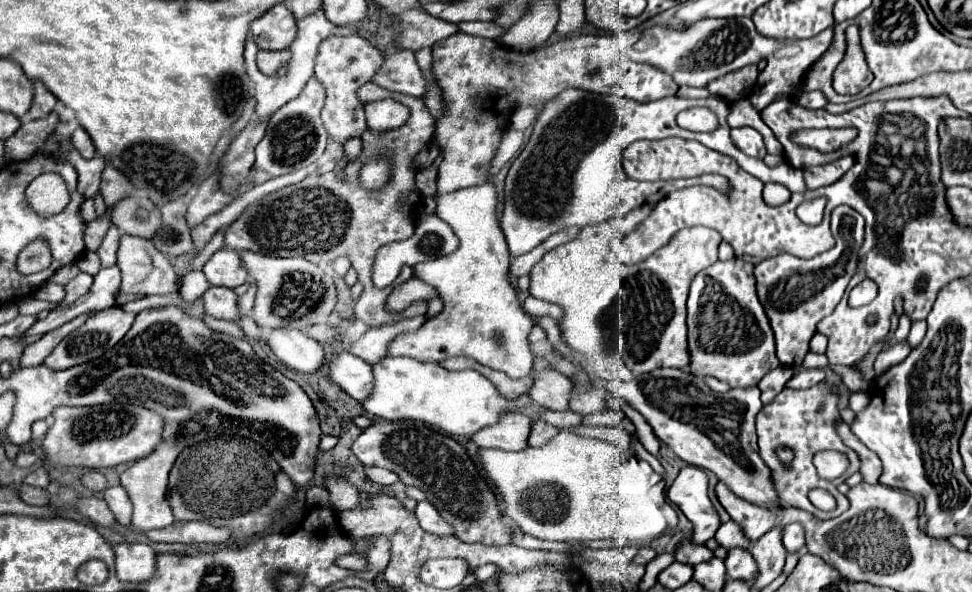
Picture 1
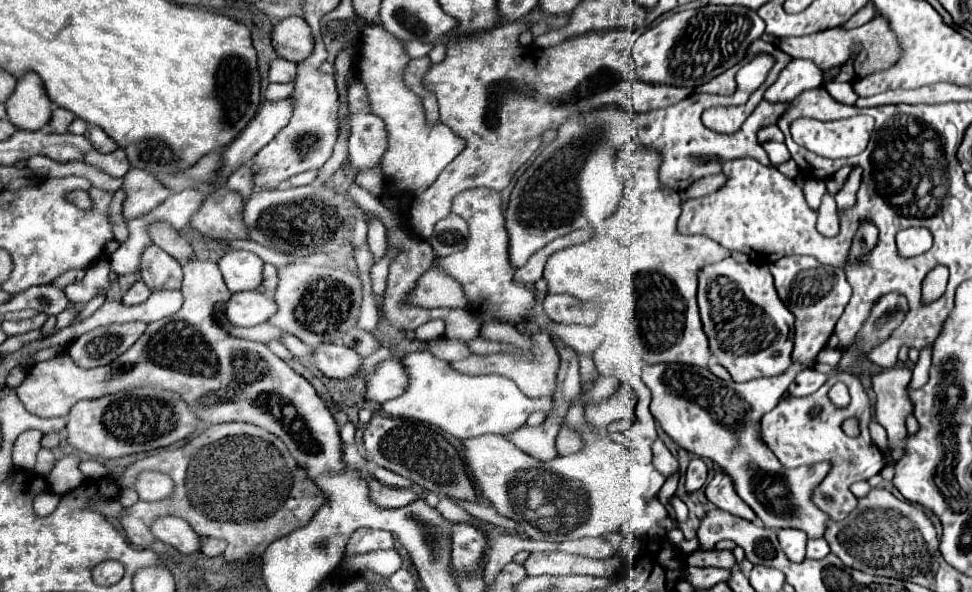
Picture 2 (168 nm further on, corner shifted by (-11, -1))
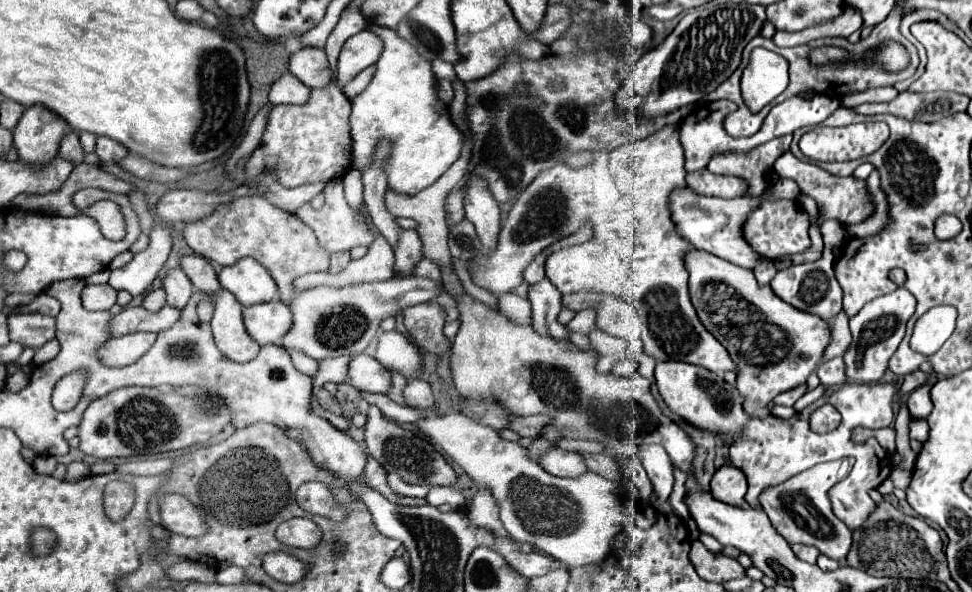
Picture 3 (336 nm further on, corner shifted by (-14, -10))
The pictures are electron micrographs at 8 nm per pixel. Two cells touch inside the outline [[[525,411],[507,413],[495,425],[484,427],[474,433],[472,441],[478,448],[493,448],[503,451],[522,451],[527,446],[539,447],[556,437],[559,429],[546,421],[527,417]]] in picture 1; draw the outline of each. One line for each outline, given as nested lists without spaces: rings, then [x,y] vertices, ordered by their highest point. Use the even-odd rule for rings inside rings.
[[[525,411],[507,413],[495,425],[484,427],[474,433],[472,441],[478,448],[493,448],[503,451],[522,451],[528,446],[530,429],[535,417],[527,417]]]
[[[535,418],[533,428],[530,429],[528,446],[539,447],[546,445],[546,443],[549,443],[551,439],[556,437],[559,431],[557,427],[550,425],[550,423]]]

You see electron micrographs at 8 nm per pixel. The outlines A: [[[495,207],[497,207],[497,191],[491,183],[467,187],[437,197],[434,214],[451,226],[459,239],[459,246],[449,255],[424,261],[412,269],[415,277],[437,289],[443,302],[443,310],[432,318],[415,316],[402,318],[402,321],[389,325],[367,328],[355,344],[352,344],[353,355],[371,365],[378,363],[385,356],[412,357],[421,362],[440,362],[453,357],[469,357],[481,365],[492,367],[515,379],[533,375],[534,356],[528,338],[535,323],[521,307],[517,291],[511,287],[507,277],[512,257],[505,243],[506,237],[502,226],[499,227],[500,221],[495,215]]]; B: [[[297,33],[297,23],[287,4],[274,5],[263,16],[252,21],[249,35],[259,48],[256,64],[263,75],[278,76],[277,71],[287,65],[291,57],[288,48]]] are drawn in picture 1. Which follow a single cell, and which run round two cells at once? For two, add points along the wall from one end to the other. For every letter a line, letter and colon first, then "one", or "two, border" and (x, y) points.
A: two, border (426, 319), (418, 328), (411, 332), (400, 333), (388, 345), (388, 355)
B: two, border (259, 49), (273, 50), (287, 49)

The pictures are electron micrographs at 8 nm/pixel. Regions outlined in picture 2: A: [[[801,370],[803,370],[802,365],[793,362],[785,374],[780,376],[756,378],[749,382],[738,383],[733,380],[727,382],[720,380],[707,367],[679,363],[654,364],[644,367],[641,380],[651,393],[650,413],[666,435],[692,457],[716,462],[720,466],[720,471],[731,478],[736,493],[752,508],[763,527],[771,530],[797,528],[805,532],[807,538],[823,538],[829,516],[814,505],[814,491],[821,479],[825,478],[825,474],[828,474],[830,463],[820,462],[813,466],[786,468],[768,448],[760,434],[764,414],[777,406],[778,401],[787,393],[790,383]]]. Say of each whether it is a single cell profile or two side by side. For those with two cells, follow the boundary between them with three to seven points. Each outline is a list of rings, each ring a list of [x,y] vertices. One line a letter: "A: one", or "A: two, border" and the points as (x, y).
A: one

